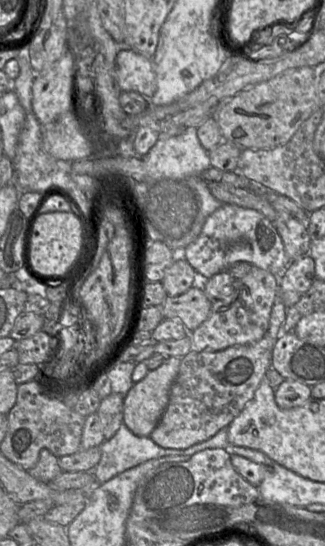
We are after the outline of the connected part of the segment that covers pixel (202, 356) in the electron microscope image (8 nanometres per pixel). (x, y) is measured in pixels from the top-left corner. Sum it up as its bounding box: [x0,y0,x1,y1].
[150,332,275,449]

